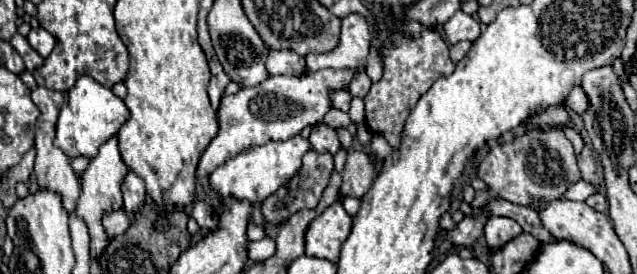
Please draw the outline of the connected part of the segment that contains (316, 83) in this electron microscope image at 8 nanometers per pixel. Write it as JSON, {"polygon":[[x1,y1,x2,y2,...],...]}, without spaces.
{"polygon":[[318,70,302,76,270,76,262,84,252,88,240,88,232,96,224,96,218,108,220,130,210,142,198,164,198,178,212,174,220,164,246,152,254,146,262,146,270,140,288,140,302,132,306,126,322,122,326,112,332,108,332,92,348,90,356,70]]}

